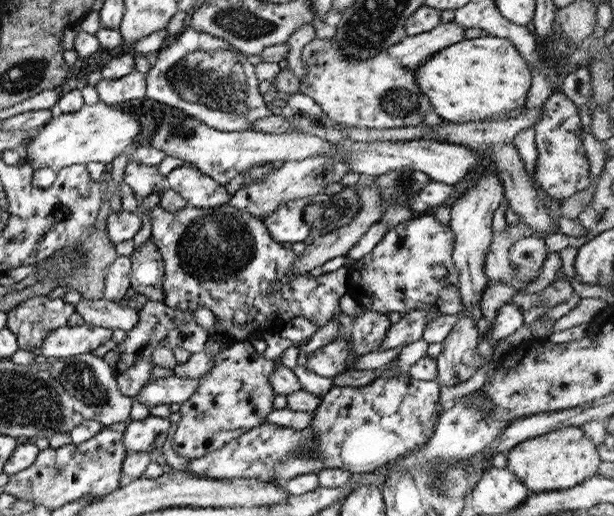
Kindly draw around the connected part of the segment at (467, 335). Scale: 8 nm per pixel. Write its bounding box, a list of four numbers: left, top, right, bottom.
[434,315,479,386]

